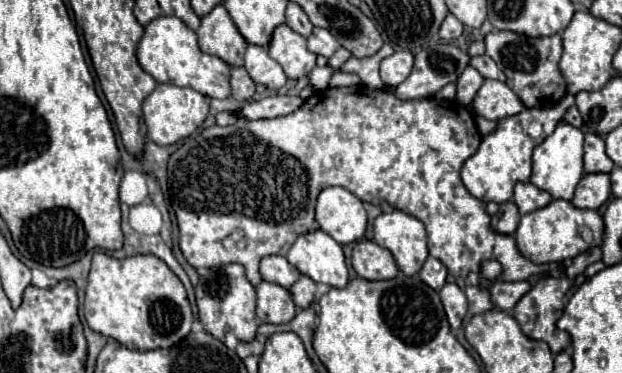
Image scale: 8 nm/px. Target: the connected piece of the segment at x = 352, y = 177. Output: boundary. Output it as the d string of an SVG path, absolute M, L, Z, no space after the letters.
M365 84L359 86L349 86L349 88L325 88L319 90L319 94L313 94L311 98L307 98L303 102L303 106L287 116L279 116L279 118L263 118L263 120L247 120L243 116L237 118L235 124L231 126L211 126L203 132L195 132L191 134L185 144L171 154L169 158L169 194L171 194L171 206L175 210L177 216L177 226L179 226L179 248L185 256L185 260L193 266L193 268L213 268L213 266L225 266L225 264L243 264L245 272L247 272L247 280L251 284L259 284L261 282L261 274L259 274L259 260L271 254L279 254L285 256L289 252L289 246L295 242L297 234L305 234L305 230L313 230L315 228L315 200L319 196L319 192L327 186L341 186L347 188L349 192L353 192L359 200L363 202L371 202L375 206L379 206L381 200L387 200L393 208L397 210L405 210L409 214L415 214L427 228L429 234L429 254L437 260L441 260L449 274L457 276L457 278L467 278L467 272L479 272L481 262L483 260L499 260L503 264L503 274L501 280L529 280L529 278L539 278L543 274L547 274L549 266L547 264L533 264L531 260L527 260L517 244L515 238L509 234L499 234L491 228L491 216L485 210L485 202L471 196L467 192L467 188L461 182L459 170L465 162L465 158L473 156L477 152L477 142L481 142L481 134L475 126L473 116L469 114L469 110L459 104L457 100L441 100L441 104L437 100L399 100L395 98L391 92L383 92L383 90L371 90Z

